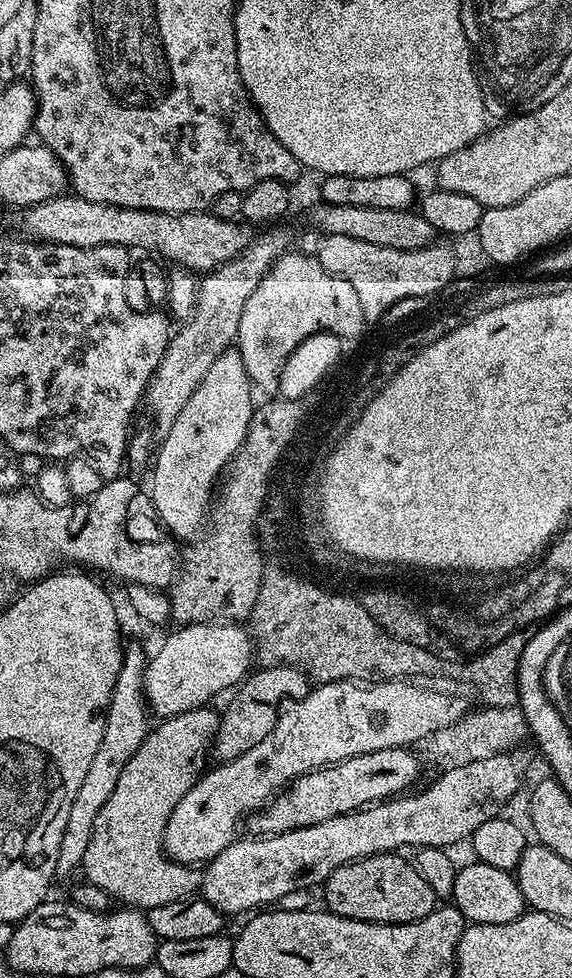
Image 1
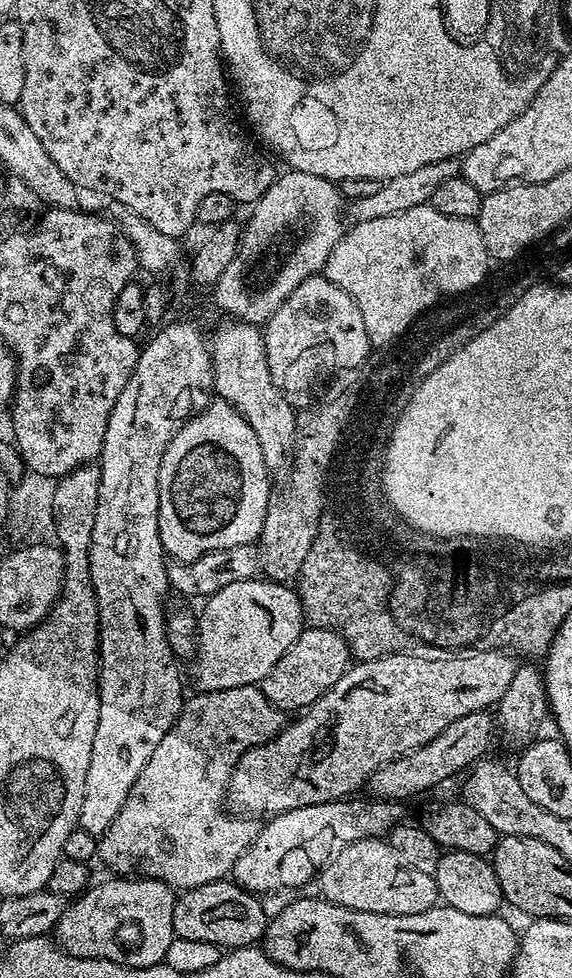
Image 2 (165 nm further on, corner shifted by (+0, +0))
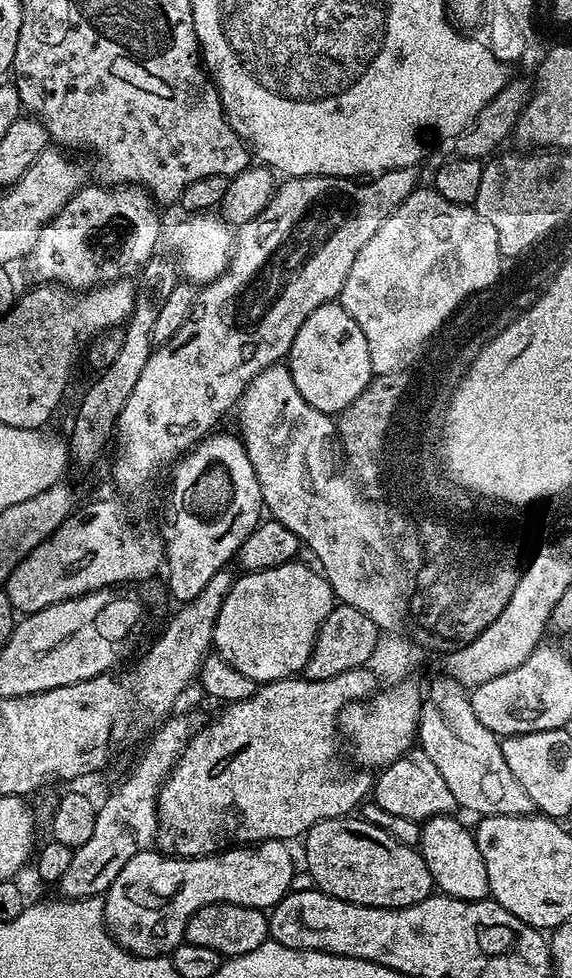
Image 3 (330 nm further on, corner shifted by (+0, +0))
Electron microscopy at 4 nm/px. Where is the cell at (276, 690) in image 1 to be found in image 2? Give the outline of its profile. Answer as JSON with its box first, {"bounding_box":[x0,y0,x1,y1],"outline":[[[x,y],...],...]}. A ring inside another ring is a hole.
{"bounding_box":[259,627,354,714],"outline":[[[305,627],[298,639],[288,647],[286,654],[274,662],[270,674],[259,683],[262,694],[285,714],[299,714],[309,708],[353,663],[354,657],[348,643],[334,630],[329,628]]]}

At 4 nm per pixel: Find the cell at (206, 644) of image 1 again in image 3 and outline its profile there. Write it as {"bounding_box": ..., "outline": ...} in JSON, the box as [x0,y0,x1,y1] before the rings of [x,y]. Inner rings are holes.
{"bounding_box":[212,562,334,682],"outline":[[[293,562],[274,566],[270,570],[237,575],[233,579],[230,594],[226,594],[222,602],[222,610],[218,610],[218,622],[214,626],[212,639],[215,651],[230,666],[234,666],[234,670],[246,674],[246,678],[267,682],[286,680],[303,673],[318,630],[332,612],[334,597],[328,579],[315,567],[307,568],[300,563]]]}

